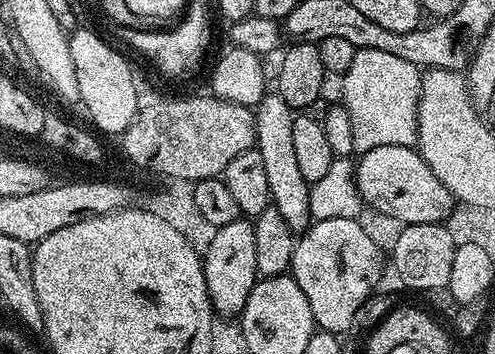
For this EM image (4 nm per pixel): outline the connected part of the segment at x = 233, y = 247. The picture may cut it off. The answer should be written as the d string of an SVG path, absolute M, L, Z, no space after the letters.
M248 219L227 222L227 226L217 229L211 246L203 254L205 281L209 291L209 300L214 313L221 318L240 317L251 290L259 279L255 262L255 230Z

